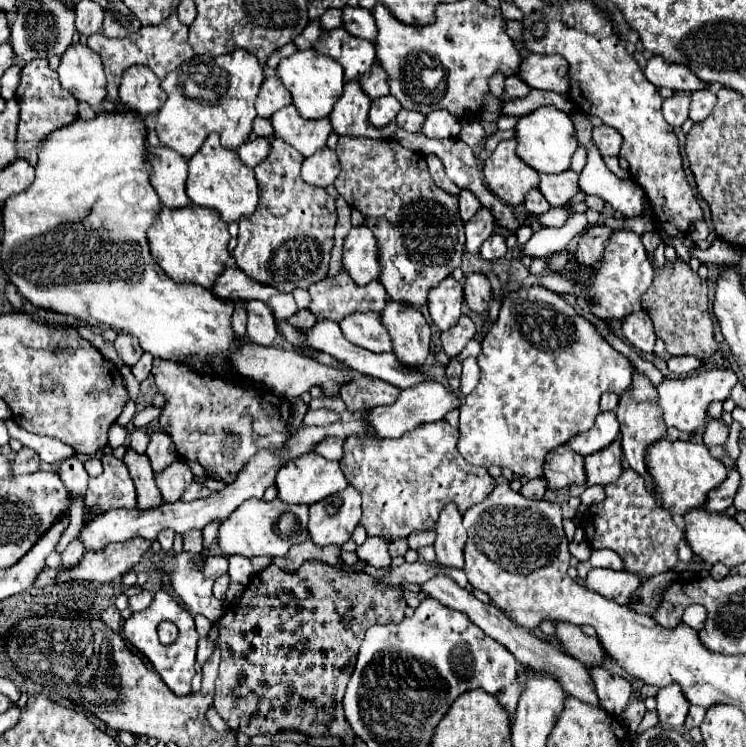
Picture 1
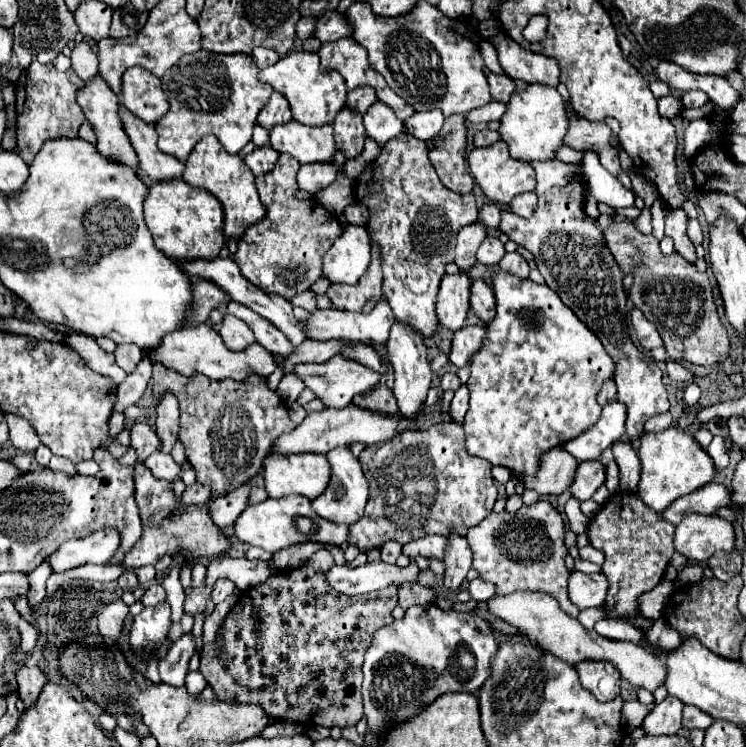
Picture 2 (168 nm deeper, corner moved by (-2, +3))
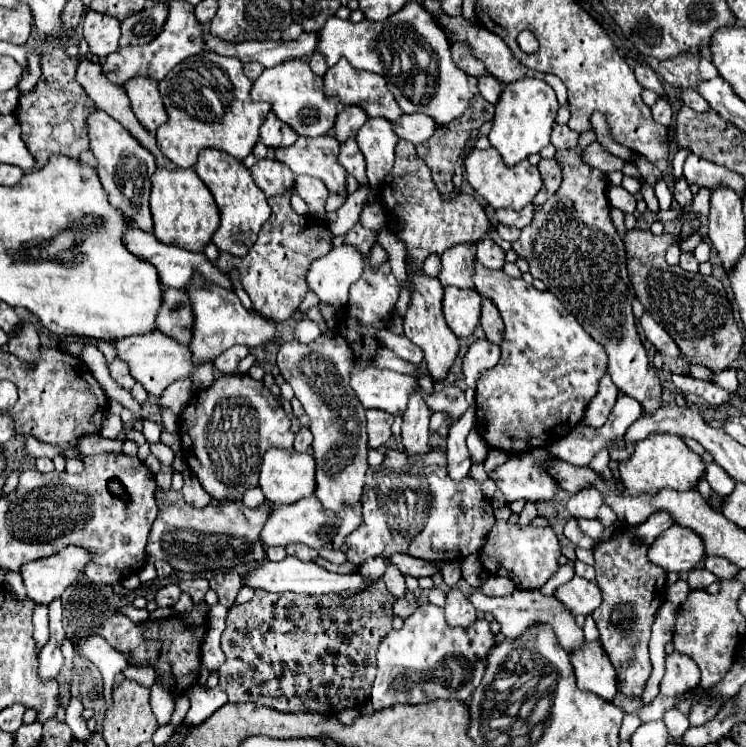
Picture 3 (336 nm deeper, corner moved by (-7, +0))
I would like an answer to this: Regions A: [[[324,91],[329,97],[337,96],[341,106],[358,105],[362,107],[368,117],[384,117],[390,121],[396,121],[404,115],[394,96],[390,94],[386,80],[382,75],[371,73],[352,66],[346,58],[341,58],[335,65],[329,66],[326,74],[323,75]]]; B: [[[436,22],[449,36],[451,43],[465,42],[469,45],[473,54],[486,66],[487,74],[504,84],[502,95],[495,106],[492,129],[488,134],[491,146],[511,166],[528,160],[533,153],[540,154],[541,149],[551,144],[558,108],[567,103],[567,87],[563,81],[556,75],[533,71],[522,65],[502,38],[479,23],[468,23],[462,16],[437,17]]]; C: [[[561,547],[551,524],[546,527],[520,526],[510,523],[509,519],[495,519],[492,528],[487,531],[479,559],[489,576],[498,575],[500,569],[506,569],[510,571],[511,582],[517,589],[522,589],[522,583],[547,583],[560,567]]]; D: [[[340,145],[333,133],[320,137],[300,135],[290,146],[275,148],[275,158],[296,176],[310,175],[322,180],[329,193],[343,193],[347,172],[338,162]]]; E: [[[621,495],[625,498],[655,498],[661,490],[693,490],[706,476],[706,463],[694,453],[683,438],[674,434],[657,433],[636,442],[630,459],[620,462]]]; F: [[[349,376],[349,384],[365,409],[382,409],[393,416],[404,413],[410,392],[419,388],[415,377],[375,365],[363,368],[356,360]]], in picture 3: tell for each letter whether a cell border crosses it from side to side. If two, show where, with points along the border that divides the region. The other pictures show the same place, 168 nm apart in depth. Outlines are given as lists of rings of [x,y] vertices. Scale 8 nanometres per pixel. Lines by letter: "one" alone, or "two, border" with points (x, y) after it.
A: one
B: two, border (504, 84), (518, 78), (541, 78), (553, 90), (560, 105)
C: one
D: one
E: one
F: one

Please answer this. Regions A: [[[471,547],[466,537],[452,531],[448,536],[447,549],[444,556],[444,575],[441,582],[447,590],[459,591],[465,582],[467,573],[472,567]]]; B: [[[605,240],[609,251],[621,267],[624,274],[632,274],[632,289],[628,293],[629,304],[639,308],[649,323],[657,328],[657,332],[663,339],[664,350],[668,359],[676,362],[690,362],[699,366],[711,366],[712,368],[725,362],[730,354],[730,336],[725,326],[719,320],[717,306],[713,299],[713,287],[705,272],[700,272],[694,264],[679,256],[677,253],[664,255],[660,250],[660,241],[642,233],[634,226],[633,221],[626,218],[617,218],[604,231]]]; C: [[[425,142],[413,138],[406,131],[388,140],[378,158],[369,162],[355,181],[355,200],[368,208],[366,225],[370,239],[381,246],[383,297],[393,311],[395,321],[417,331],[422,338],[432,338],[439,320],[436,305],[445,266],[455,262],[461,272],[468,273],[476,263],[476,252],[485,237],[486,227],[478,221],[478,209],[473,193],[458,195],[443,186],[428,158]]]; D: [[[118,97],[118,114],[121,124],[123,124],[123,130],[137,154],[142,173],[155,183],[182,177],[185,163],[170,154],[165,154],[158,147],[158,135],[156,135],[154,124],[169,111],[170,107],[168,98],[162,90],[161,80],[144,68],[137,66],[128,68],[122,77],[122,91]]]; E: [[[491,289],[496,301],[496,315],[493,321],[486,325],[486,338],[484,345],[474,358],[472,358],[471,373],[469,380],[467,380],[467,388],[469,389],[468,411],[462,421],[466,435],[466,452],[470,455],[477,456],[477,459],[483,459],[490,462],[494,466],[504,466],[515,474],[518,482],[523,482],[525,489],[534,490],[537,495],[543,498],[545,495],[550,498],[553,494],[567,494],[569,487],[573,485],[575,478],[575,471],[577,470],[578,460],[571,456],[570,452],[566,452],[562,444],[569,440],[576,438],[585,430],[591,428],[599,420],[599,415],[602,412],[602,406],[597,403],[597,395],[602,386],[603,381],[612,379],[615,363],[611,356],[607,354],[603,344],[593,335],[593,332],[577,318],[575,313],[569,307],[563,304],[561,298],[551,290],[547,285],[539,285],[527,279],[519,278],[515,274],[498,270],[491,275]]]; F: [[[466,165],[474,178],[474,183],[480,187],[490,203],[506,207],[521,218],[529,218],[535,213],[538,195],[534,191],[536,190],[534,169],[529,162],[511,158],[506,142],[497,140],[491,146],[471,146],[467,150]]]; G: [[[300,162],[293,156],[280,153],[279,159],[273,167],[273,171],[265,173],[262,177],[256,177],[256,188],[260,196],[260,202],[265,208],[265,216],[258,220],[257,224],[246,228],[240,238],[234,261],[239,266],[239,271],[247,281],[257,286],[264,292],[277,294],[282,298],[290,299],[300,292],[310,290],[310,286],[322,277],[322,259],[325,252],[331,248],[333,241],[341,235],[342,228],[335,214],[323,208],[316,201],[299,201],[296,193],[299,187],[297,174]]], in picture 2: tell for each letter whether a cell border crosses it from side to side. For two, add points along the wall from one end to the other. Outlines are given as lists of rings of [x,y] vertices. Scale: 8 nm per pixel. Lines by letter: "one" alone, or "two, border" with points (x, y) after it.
A: one
B: one
C: two, border (477, 221), (465, 225), (456, 234), (454, 260)
D: two, border (121, 92), (121, 102), (135, 115), (153, 125)
E: two, border (562, 445), (551, 447), (546, 451), (539, 458), (539, 466), (535, 472), (515, 475)
F: two, border (534, 191), (518, 194), (506, 207)
G: one

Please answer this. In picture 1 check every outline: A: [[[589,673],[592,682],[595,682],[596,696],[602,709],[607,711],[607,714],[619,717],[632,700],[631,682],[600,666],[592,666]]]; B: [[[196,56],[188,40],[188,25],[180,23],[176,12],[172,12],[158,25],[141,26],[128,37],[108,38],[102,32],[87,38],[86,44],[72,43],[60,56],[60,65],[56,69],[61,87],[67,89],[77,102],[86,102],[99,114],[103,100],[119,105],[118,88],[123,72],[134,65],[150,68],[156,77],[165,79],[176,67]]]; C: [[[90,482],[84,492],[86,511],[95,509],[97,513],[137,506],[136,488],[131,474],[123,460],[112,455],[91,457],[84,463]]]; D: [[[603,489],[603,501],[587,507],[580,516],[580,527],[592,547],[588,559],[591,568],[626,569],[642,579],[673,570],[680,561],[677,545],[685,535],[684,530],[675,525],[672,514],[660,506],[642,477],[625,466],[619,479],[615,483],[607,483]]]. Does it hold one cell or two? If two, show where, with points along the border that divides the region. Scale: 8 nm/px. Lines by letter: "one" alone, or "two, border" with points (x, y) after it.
A: one
B: two, border (85, 44), (100, 58), (105, 75), (105, 98)
C: two, border (102, 457), (102, 471), (90, 478)
D: two, border (592, 549), (605, 547), (614, 550), (619, 555), (625, 568)

